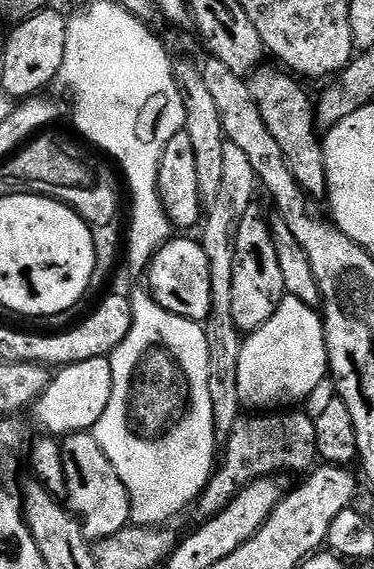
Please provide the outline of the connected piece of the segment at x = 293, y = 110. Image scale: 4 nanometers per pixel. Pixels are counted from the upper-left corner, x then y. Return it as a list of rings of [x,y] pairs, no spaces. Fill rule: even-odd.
[[[269,64],[254,69],[248,78],[251,95],[255,95],[255,103],[259,106],[259,115],[263,115],[263,123],[267,123],[275,143],[279,143],[282,148],[287,165],[291,167],[291,175],[295,175],[299,187],[303,187],[311,199],[324,198],[329,191],[327,167],[323,141],[317,128],[314,98],[309,98],[301,90],[302,82],[294,74],[276,64]]]

